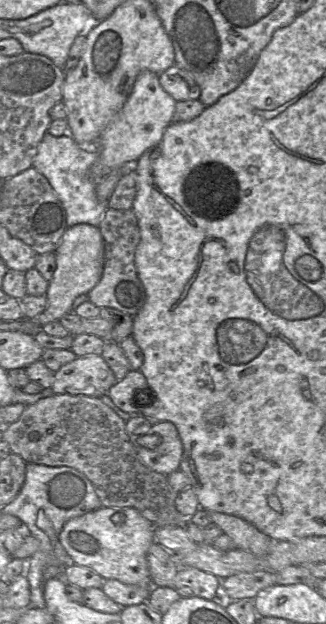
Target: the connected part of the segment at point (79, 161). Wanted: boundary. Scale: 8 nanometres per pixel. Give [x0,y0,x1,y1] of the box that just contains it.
[32,132,108,226]

